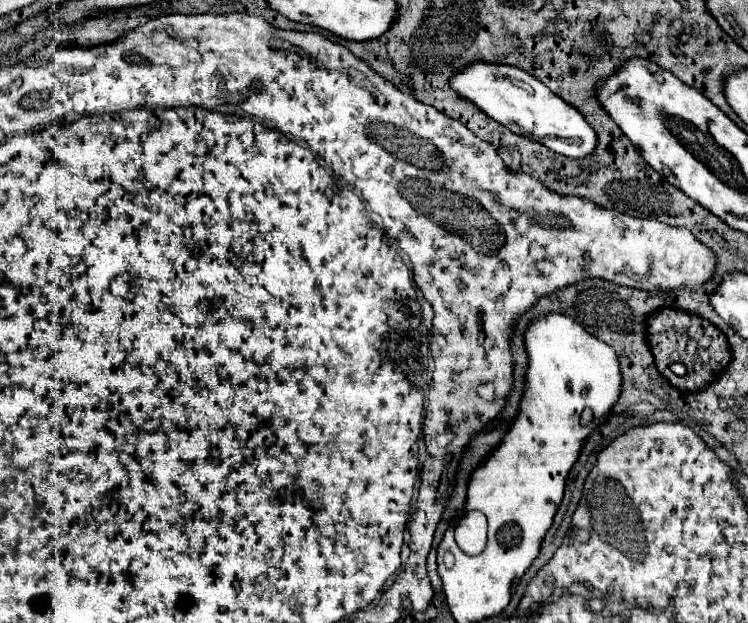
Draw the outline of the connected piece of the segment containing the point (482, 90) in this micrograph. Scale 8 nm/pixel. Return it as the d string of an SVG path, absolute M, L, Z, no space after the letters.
M476 61L470 63L464 71L456 73L450 79L450 85L460 97L474 103L494 121L506 125L512 133L542 143L554 153L560 153L570 159L586 159L598 147L598 137L592 125L582 117L582 113L562 101L542 81L518 67Z

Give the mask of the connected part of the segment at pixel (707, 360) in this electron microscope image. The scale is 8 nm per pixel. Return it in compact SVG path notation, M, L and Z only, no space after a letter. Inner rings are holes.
M658 309L658 313L652 313L646 319L646 341L652 349L658 371L682 393L704 389L714 377L718 377L726 369L732 355L730 345L718 327L702 317L694 317L680 309ZM670 363L682 363L686 367L686 375L676 377L668 369Z

